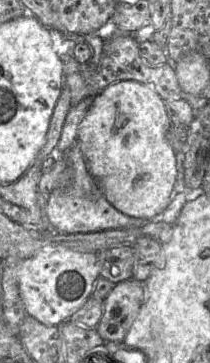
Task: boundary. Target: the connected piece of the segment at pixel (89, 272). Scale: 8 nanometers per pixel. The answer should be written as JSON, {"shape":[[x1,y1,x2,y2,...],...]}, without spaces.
{"shape":[[43,247,23,260,18,270,18,285,27,314,50,326,68,320,91,297,103,261,104,252,80,252,65,247]]}

